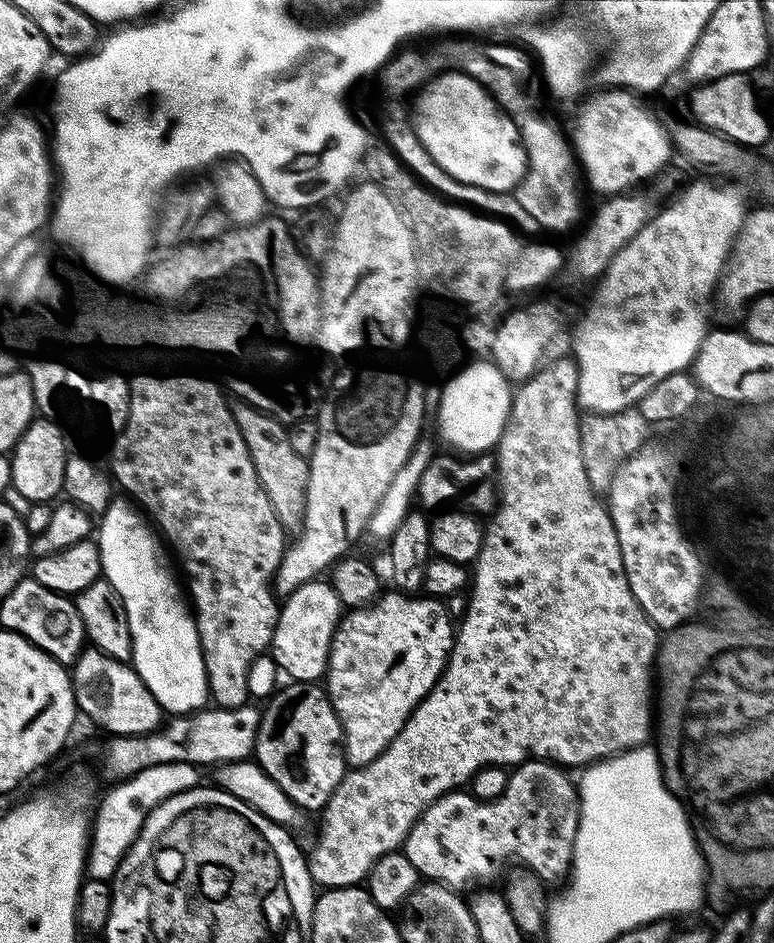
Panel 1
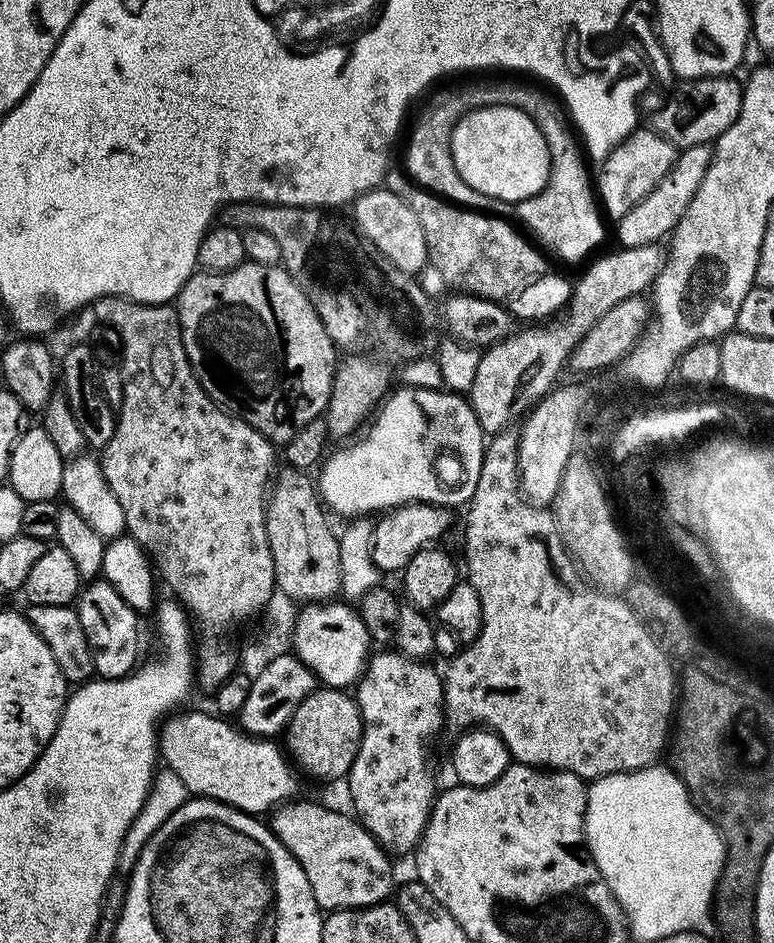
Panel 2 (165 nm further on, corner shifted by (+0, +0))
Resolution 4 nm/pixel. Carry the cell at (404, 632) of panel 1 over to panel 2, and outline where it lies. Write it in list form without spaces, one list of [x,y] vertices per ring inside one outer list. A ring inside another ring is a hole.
[[[380,650],[380,653],[373,655],[367,661],[363,676],[360,677],[354,688],[354,699],[356,705],[360,708],[360,716],[364,719],[364,734],[360,738],[360,749],[354,758],[354,762],[350,766],[346,777],[346,785],[348,784],[348,796],[352,799],[351,811],[358,817],[360,823],[363,824],[365,830],[374,837],[377,844],[389,854],[395,852],[411,853],[416,845],[420,842],[420,837],[424,835],[424,827],[428,825],[428,815],[432,812],[434,797],[437,795],[438,787],[432,781],[432,772],[428,769],[428,743],[436,736],[436,731],[440,728],[440,723],[446,720],[444,710],[444,681],[439,671],[435,672],[428,662],[419,662],[417,659],[408,659],[397,650]]]

